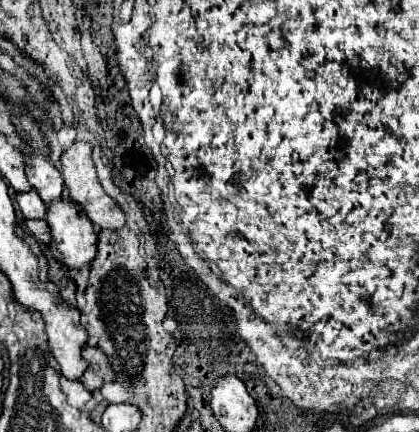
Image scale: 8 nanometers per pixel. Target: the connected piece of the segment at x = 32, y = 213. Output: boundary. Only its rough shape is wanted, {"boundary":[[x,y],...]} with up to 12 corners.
{"boundary":[[33,189],[19,193],[25,219],[41,219],[47,213],[45,203]]}

